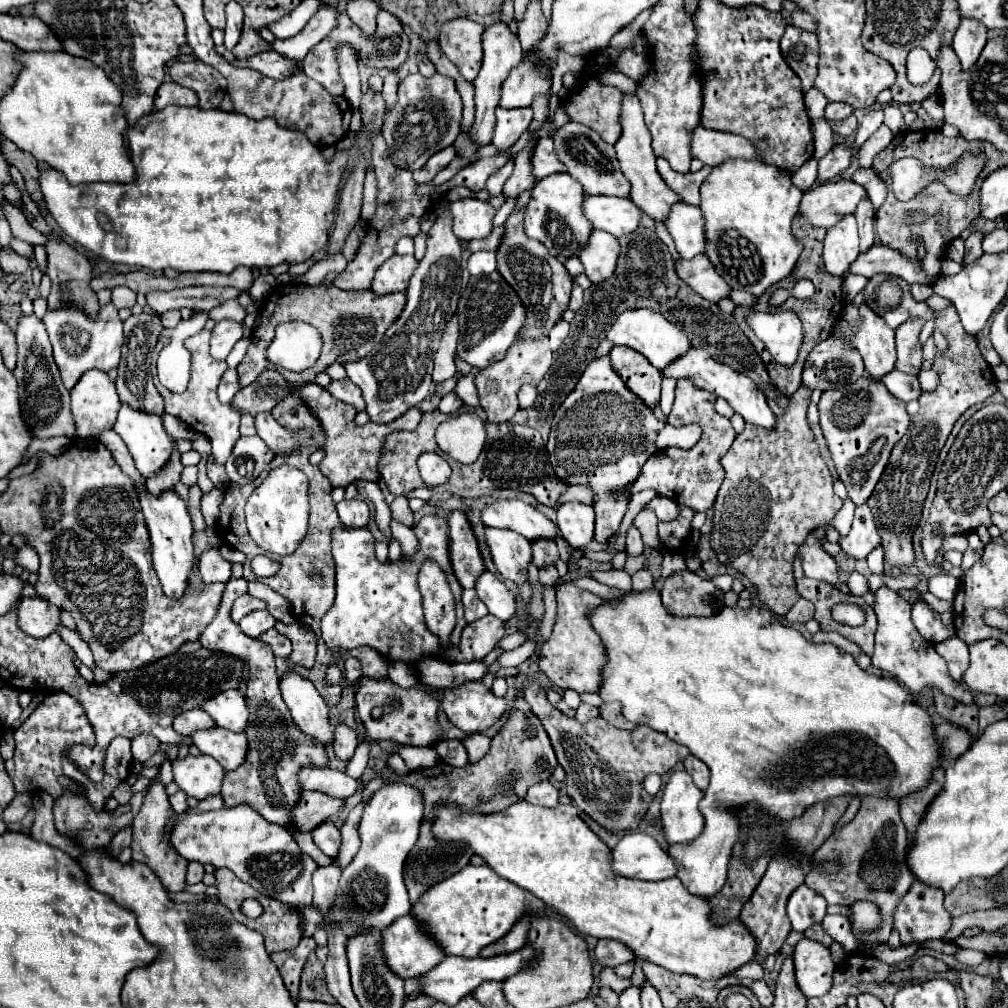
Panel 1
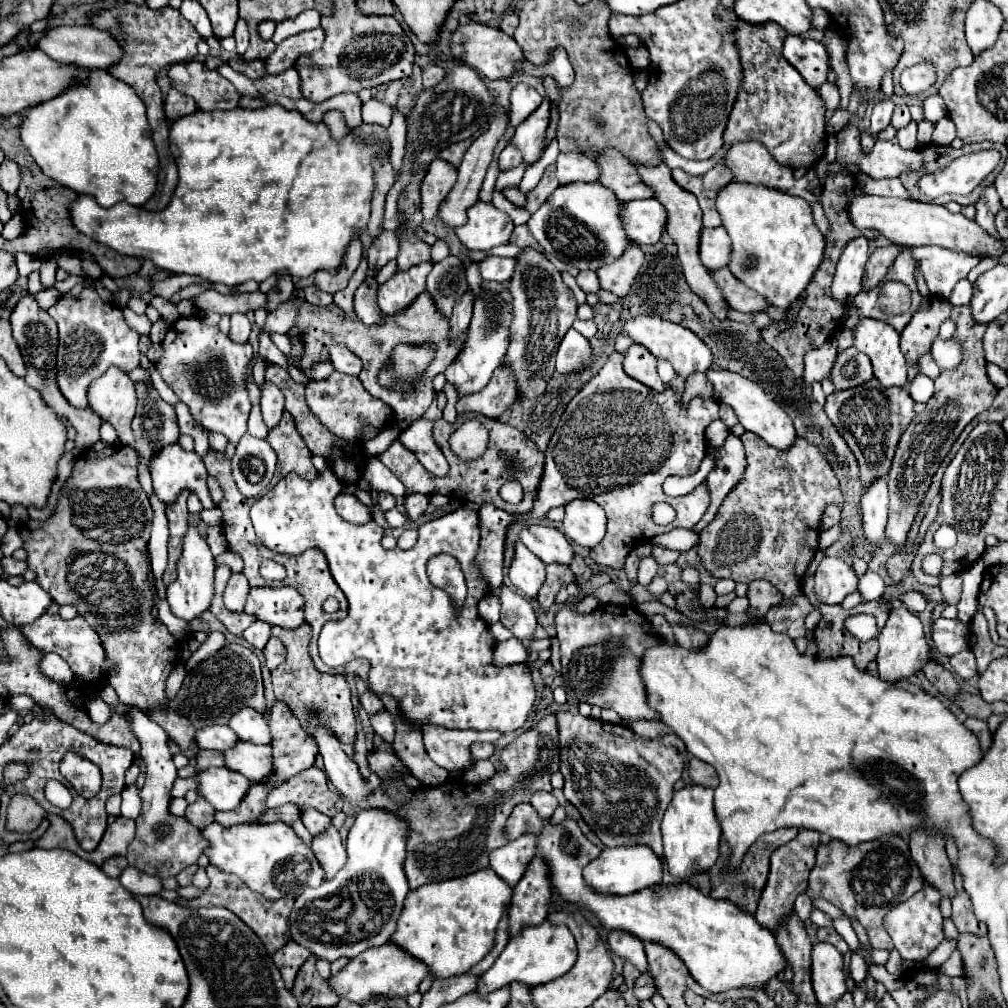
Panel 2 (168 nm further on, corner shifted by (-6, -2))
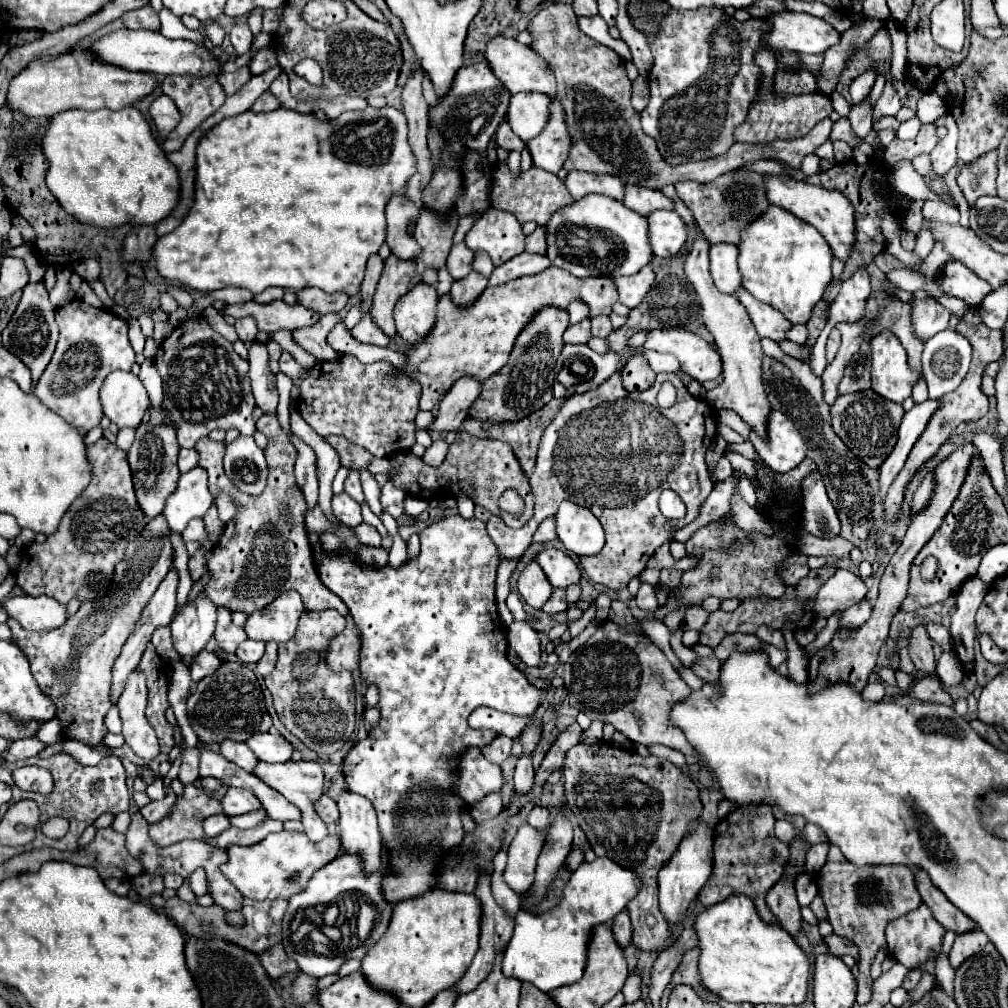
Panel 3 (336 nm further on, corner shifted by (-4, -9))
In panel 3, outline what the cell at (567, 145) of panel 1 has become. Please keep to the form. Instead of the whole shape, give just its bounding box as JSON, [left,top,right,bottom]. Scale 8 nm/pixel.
[623,185,675,217]

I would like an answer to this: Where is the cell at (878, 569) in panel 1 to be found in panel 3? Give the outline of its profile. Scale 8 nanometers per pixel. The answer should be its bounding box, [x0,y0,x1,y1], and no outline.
[861,681,885,701]

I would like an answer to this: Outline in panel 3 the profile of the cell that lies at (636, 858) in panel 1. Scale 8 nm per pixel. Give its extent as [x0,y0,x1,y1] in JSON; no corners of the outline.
[503,857,639,993]

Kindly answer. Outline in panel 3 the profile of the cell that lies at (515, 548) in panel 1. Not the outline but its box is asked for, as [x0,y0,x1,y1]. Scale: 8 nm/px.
[517,561,553,609]

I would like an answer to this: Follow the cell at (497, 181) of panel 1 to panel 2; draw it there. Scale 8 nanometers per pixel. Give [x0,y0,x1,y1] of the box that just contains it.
[499,144,523,172]

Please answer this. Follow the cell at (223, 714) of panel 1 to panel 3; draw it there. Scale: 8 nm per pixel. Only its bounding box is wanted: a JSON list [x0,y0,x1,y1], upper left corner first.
[247,733,293,763]

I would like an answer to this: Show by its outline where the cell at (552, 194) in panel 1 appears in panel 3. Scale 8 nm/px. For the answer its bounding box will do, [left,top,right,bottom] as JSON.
[547,195,653,277]

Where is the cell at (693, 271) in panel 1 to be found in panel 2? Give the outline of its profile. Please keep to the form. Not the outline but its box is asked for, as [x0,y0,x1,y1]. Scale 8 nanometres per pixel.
[709,268,769,312]

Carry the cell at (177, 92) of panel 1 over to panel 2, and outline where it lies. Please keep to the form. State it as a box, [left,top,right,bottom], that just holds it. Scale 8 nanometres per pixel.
[165,88,197,120]

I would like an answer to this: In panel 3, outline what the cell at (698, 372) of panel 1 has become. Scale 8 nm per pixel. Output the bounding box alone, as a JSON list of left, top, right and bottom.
[749,411,807,473]

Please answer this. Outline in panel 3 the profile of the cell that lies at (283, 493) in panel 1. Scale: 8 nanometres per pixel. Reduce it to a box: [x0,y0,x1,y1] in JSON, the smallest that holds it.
[305,507,541,903]

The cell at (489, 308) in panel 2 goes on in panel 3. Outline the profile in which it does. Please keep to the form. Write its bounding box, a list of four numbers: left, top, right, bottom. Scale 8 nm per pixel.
[427,379,481,431]

